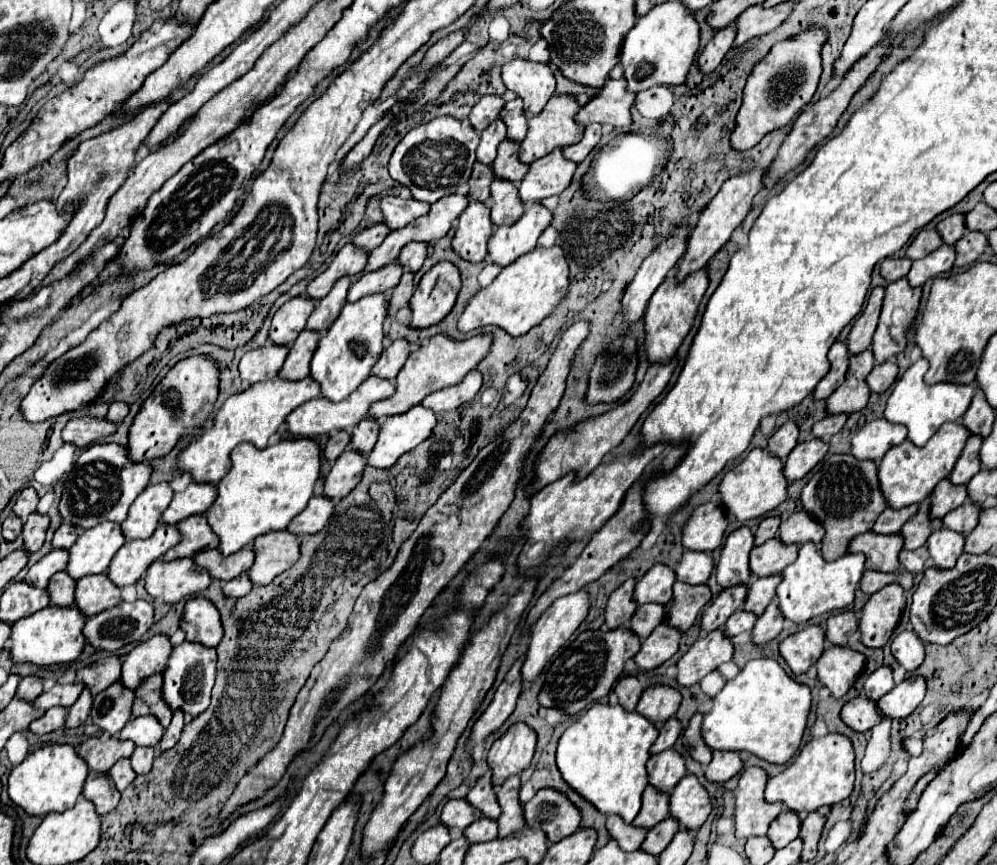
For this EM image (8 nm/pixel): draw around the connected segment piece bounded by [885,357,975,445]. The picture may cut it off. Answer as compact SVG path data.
M921 357L917 363L913 363L897 381L887 407L885 407L885 419L891 423L903 423L909 429L907 439L911 439L915 445L925 445L935 431L947 423L947 421L959 421L963 413L967 411L971 399L973 399L973 385L957 385L957 383L935 383L927 385L923 381L923 375L927 373L929 361Z

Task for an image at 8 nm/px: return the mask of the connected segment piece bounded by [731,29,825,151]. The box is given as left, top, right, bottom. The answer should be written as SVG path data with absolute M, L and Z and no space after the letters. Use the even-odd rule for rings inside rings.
M809 29L809 33L801 33L801 37L795 37L793 41L775 45L767 57L755 65L745 85L737 127L731 133L731 145L735 149L751 149L769 131L787 125L799 109L811 101L821 75L821 41L825 41L825 33L821 33L821 29Z

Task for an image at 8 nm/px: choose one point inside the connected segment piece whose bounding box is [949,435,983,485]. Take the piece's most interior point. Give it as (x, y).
(969, 463)

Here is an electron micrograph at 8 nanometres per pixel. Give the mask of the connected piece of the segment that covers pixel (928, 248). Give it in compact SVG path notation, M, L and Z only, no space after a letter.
M923 229L923 231L917 233L913 243L907 247L907 257L913 259L913 261L921 259L941 245L943 245L943 241L941 241L941 235L939 235L937 229Z

